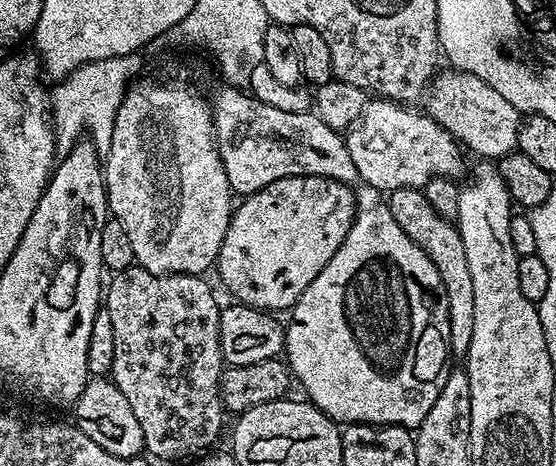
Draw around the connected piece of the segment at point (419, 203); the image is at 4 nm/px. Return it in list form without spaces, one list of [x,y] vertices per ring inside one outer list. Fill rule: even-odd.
[[[392,189],[387,201],[389,211],[393,211],[393,219],[429,255],[433,267],[437,267],[437,275],[441,275],[441,283],[445,283],[445,295],[449,299],[449,343],[451,353],[466,358],[469,351],[469,339],[473,339],[473,279],[469,276],[469,258],[465,255],[465,243],[459,234],[459,226],[454,220],[437,215],[425,199],[422,189]]]

